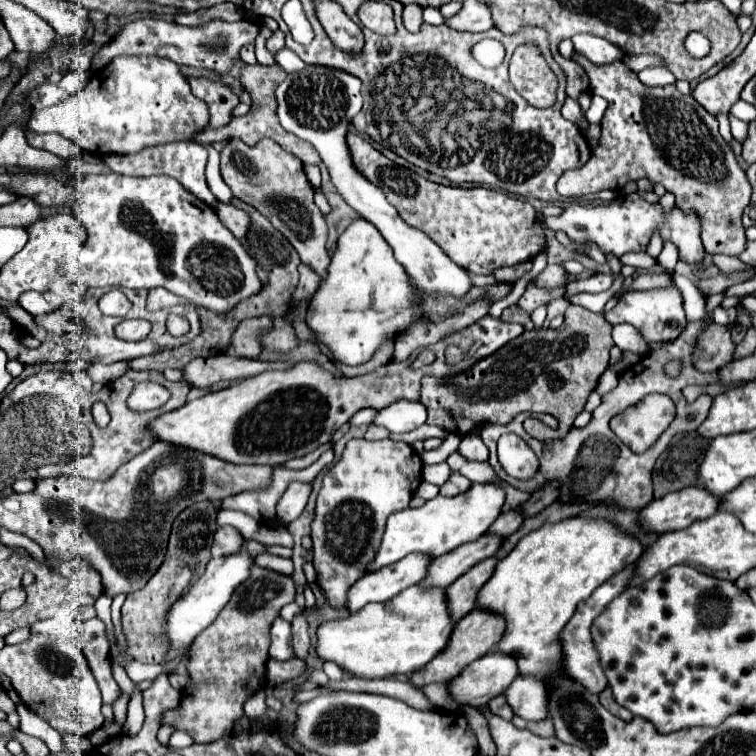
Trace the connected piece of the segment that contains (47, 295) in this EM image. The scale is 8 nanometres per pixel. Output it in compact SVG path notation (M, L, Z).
M27 291L23 293L17 303L31 315L41 315L41 313L49 313L49 311L55 311L63 305L63 299L53 295L51 291Z

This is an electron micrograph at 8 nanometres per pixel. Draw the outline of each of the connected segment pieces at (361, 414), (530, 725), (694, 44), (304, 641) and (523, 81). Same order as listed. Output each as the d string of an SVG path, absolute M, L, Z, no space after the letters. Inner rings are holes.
M363 407L363 409L359 409L359 411L351 417L349 423L351 423L351 426L361 425L361 423L367 423L367 425L369 425L371 421L375 421L375 417L377 417L375 413L379 413L379 409L375 409L375 407ZM355 416L359 418L354 418Z
M543 719L543 721L527 721L525 727L535 733L535 735L541 735L541 737L551 737L553 735L553 723L549 719Z
M689 33L683 47L691 57L705 57L709 53L709 39L703 33Z
M295 615L293 619L293 649L299 659L305 659L311 653L311 637L307 631L307 619L303 615Z
M521 43L511 57L509 77L515 91L533 107L547 109L557 99L557 77L533 43Z

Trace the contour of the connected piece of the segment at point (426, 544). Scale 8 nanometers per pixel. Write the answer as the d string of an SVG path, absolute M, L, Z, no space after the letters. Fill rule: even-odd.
M475 483L469 493L461 493L457 497L441 497L427 501L423 507L407 507L393 513L387 519L387 529L381 541L381 547L373 561L367 565L367 573L377 571L385 565L397 563L409 553L423 553L429 557L445 555L469 541L477 541L487 527L499 517L501 505L505 501L503 489L493 483Z

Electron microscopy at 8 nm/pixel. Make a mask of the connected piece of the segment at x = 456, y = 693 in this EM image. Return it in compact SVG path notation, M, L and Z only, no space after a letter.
M489 651L481 659L467 665L457 677L447 681L453 701L459 705L481 707L501 695L517 677L517 663L511 655Z

